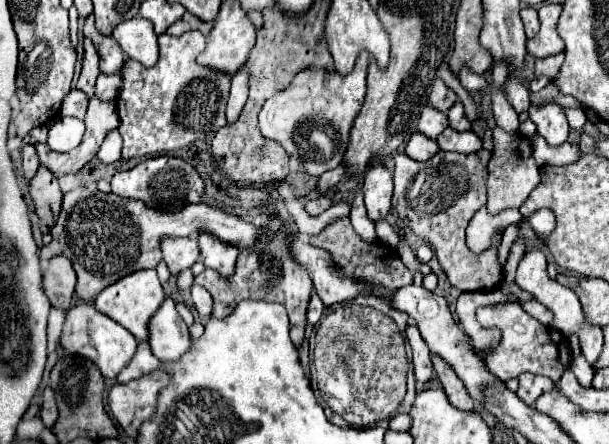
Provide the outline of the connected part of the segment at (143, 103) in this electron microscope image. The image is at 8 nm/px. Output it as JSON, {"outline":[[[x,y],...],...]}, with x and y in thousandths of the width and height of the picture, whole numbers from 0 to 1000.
{"outline":[[[323,68],[304,72],[297,81],[261,81],[261,135],[255,149],[241,153],[225,135],[209,135],[202,149],[202,194],[192,216],[192,252],[195,252],[195,302],[202,306],[202,360],[218,351],[255,351],[278,338],[300,333],[317,315],[337,311],[343,297],[356,297],[373,279],[369,239],[376,221],[379,171],[369,162],[350,162],[343,153],[330,153],[320,131],[337,108],[337,81]]]}

